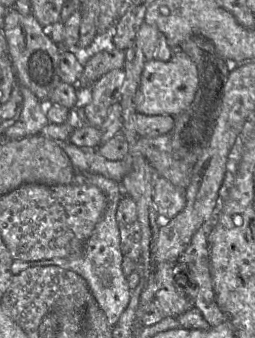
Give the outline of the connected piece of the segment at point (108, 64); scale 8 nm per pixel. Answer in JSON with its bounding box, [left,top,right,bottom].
[74,45,125,89]

